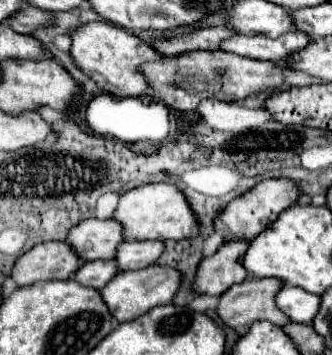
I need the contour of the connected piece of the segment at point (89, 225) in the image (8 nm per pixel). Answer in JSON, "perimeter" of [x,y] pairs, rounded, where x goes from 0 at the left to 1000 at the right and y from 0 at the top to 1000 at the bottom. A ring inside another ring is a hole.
{"perimeter":[[[268,614],[238,625],[208,654],[208,687],[232,704],[250,738],[298,727],[346,727],[352,693],[370,682],[370,637],[352,620]]]}

